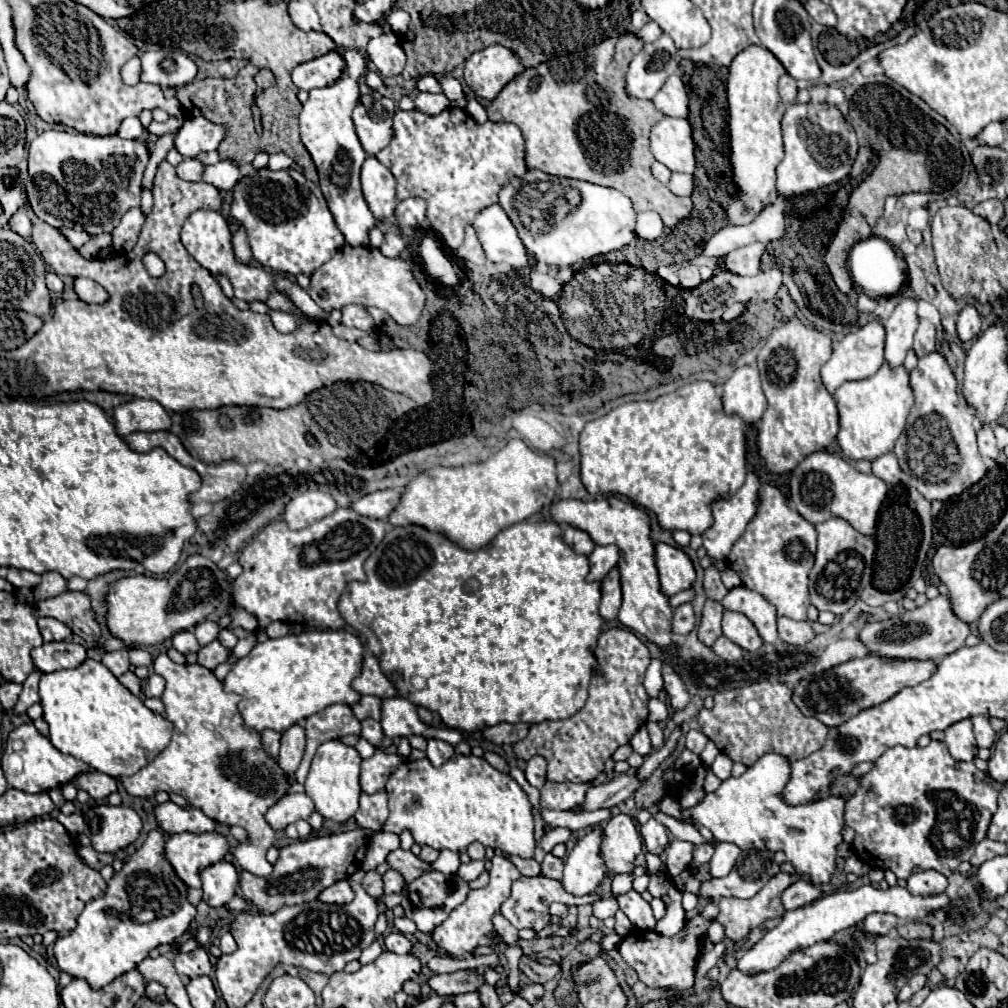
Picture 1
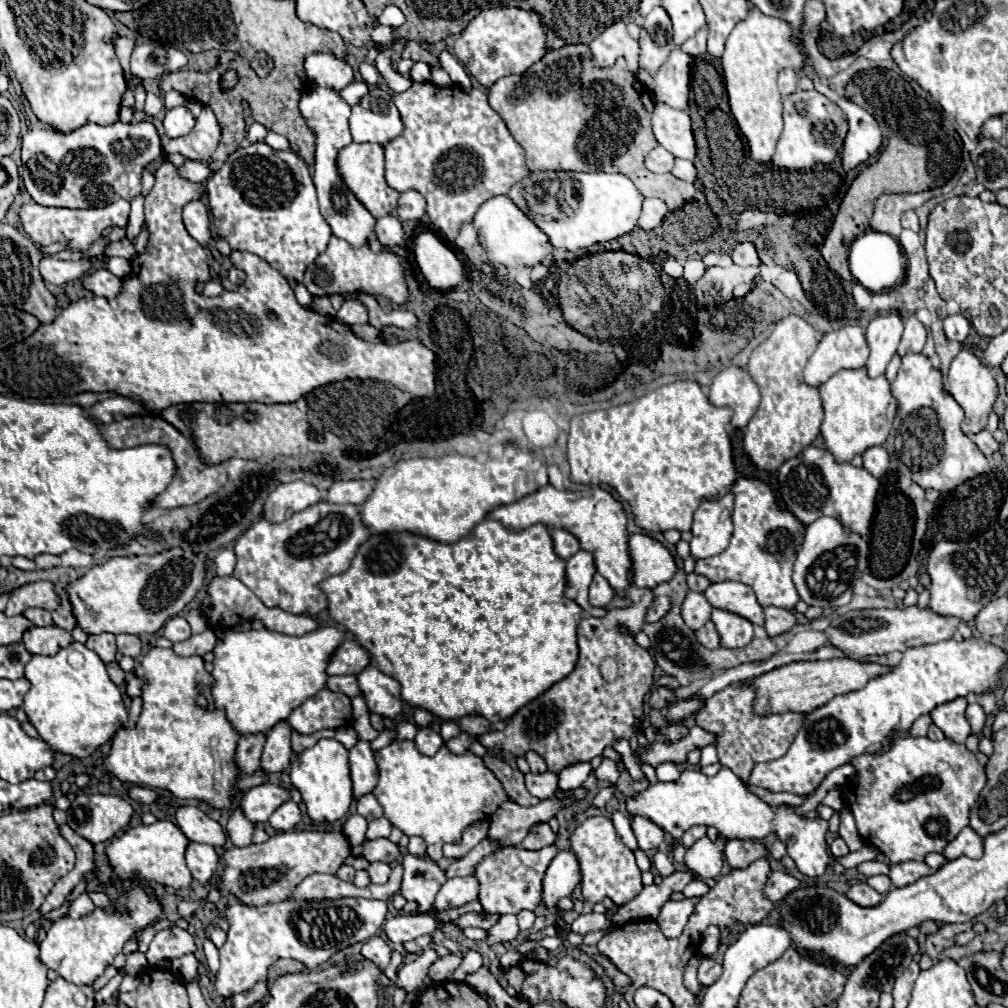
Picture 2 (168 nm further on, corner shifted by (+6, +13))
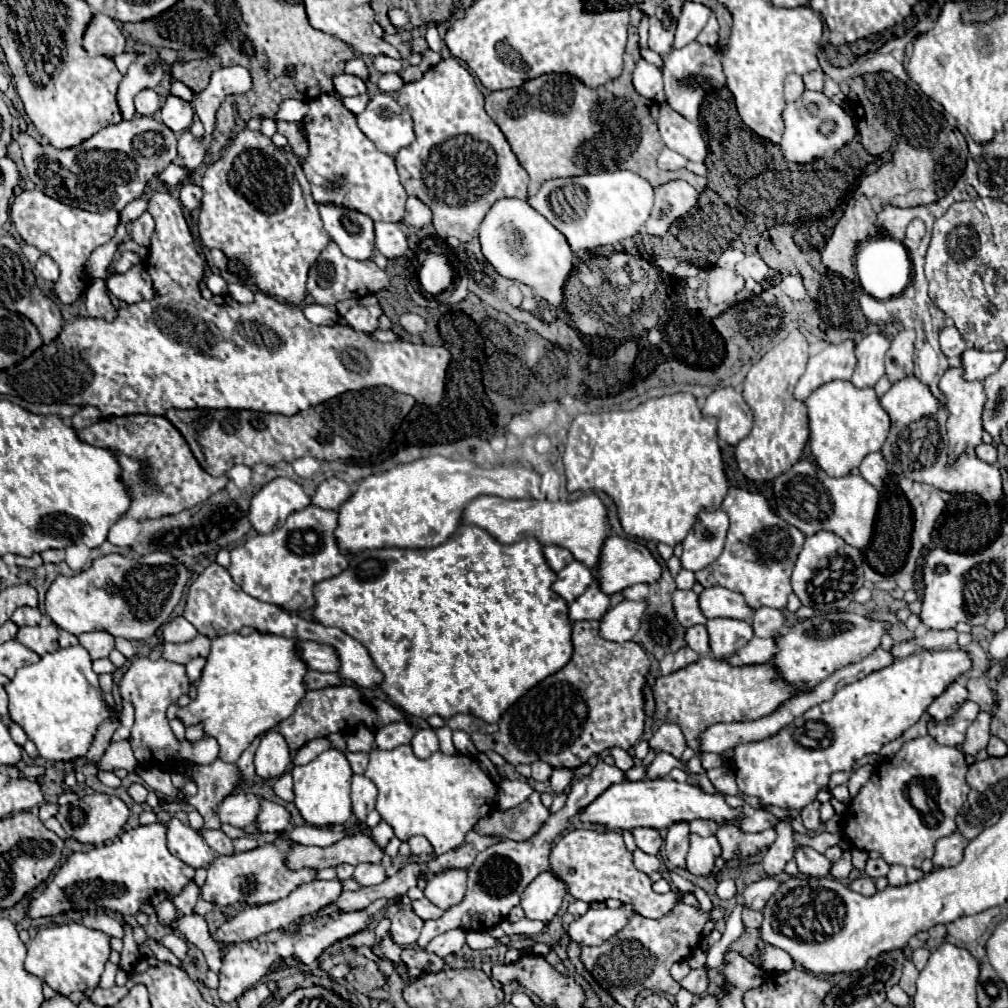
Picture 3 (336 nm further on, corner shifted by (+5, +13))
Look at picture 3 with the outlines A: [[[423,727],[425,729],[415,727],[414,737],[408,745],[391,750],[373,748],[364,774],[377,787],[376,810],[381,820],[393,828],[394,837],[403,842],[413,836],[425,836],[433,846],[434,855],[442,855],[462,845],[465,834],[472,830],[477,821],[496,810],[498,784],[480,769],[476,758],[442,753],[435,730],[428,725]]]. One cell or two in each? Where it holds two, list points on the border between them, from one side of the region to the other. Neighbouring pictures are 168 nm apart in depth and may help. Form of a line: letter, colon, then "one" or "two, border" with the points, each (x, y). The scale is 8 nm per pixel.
A: two, border (410, 743), (410, 747), (420, 758), (426, 758), (439, 750)

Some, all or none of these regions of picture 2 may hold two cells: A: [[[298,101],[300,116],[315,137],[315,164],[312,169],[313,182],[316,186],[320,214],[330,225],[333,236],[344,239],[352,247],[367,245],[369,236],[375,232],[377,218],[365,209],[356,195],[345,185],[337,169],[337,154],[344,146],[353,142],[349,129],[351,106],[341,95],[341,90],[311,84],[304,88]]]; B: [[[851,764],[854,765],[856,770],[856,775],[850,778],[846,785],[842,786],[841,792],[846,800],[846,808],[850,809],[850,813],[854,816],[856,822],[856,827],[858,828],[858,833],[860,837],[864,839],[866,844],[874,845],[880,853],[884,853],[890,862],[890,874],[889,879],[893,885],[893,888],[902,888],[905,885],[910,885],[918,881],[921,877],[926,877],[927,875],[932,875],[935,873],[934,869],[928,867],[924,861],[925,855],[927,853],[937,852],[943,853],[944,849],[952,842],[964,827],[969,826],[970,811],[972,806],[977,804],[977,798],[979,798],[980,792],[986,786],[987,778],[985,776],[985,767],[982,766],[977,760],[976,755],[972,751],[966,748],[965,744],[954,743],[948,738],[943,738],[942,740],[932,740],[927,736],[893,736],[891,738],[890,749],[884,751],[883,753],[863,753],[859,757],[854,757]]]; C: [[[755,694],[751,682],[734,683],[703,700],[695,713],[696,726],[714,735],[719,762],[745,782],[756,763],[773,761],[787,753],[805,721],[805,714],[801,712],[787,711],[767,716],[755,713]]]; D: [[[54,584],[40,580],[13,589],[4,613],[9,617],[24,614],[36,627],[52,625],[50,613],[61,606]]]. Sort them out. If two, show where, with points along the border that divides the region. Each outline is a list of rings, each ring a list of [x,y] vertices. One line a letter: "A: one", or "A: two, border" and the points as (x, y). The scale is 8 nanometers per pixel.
A: one
B: two, border (923, 860), (910, 859), (891, 865)
C: one
D: two, border (50, 612), (45, 608), (31, 607), (27, 608), (24, 613)

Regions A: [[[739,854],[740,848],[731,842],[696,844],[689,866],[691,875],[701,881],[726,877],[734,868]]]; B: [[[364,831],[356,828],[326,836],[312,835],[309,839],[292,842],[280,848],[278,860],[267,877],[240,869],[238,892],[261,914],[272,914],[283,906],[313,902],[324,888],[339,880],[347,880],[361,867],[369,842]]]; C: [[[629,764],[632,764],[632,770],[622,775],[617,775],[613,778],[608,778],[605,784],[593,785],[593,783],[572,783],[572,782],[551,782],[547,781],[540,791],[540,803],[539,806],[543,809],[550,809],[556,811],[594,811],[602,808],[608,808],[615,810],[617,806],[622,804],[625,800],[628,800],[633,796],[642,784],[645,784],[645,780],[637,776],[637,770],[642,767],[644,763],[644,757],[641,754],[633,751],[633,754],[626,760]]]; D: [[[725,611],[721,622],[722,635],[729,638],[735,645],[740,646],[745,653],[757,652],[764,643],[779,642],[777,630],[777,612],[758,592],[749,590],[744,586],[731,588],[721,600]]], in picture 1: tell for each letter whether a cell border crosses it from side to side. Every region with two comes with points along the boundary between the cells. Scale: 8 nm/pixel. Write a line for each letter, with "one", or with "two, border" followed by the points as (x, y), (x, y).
A: two, border (714, 843), (714, 851), (709, 859), (709, 873), (712, 876)
B: one
C: two, border (592, 784), (586, 790), (583, 800), (573, 805), (569, 810)
D: two, border (725, 610), (730, 609), (743, 613), (751, 621), (764, 642)

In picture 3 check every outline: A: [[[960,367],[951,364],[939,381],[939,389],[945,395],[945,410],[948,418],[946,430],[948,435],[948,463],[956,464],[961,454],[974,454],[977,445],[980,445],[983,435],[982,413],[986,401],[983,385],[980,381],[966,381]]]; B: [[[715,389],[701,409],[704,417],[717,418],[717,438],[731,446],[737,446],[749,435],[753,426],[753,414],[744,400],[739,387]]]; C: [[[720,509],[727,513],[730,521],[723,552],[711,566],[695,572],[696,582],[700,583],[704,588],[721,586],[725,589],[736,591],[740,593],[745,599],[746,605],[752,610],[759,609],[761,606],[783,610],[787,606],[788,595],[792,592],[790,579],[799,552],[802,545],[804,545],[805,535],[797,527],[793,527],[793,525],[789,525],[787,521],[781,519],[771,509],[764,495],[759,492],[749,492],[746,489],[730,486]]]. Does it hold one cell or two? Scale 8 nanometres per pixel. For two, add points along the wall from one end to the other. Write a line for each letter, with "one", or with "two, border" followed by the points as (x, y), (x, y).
A: one
B: one
C: one

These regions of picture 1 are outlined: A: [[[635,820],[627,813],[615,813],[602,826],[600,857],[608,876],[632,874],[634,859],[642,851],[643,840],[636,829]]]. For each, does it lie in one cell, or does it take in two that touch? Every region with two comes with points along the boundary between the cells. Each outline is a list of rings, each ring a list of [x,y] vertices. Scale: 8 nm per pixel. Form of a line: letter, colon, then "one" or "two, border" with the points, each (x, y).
A: one

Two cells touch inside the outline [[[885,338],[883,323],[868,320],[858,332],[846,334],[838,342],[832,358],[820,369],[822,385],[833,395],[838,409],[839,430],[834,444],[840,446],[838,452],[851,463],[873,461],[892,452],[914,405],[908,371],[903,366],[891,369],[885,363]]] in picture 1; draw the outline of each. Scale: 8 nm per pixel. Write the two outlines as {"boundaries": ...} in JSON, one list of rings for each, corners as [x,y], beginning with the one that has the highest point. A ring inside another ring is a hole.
{"boundaries":[[[[868,320],[867,324],[862,326],[858,332],[846,334],[834,348],[832,358],[820,369],[822,385],[826,387],[826,390],[833,395],[843,382],[864,380],[864,378],[873,376],[885,363],[883,354],[885,338],[886,332],[883,330],[883,323],[875,320]]],[[[886,363],[870,378],[843,382],[834,391],[833,398],[838,409],[839,424],[834,444],[840,446],[838,452],[851,463],[873,461],[892,452],[914,405],[908,371],[903,366],[891,369]]]]}

